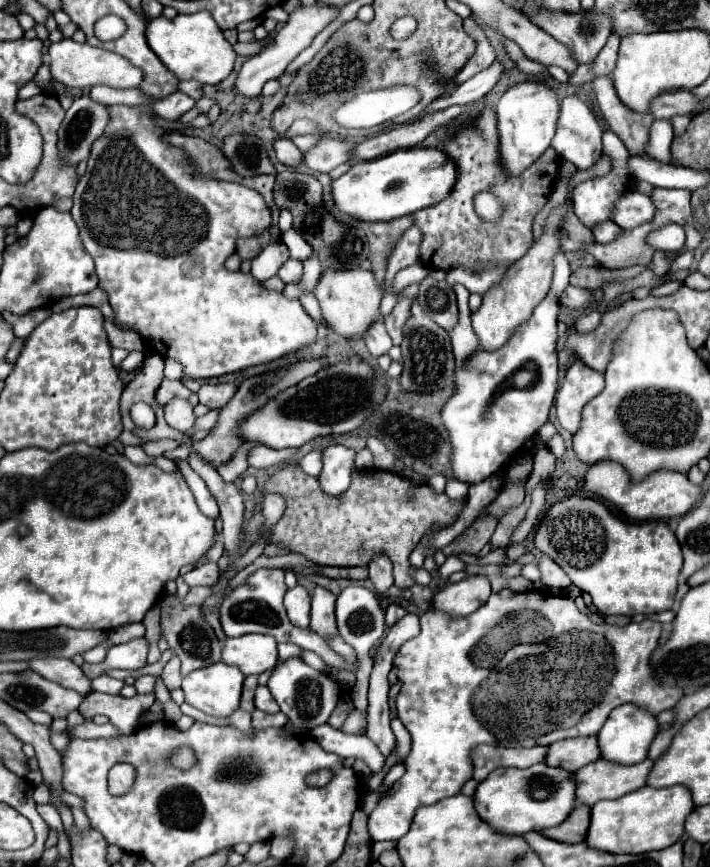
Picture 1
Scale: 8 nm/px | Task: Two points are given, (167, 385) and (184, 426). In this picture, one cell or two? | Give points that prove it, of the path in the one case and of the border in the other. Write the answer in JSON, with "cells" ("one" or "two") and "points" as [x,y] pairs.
{"cells":"two","points":[[163,407],[166,404],[169,404],[171,401],[174,401],[176,398],[189,400]]}

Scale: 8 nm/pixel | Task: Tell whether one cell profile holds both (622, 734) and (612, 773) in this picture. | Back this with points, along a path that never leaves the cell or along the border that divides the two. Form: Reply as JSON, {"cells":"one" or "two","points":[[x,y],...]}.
{"cells":"two","points":[[601,757],[605,758],[607,761],[610,762],[617,762],[618,764],[627,765],[639,764],[641,761],[646,760],[646,758],[648,757]]}

